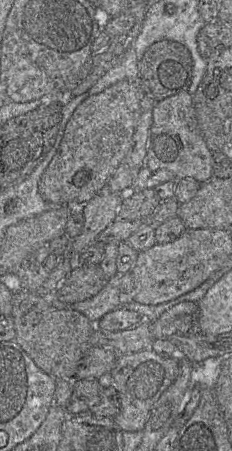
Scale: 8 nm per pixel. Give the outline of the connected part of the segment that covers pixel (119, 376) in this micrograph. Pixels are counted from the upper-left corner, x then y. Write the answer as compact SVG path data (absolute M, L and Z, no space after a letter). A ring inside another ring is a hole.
M150 348L132 354L118 355L107 382L115 387L119 395L120 410L112 419L122 432L143 430L151 406L176 379L179 358L164 359Z

